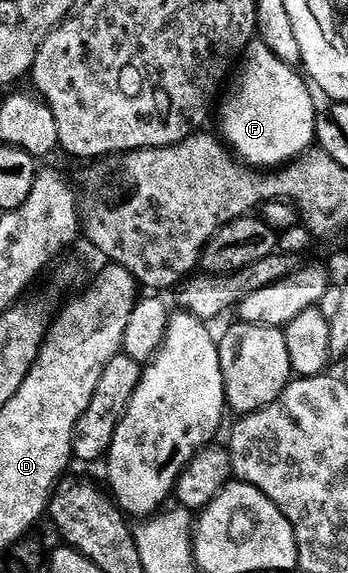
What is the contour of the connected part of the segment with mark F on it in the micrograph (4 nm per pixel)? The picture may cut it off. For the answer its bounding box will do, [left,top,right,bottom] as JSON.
[222,39,317,169]

